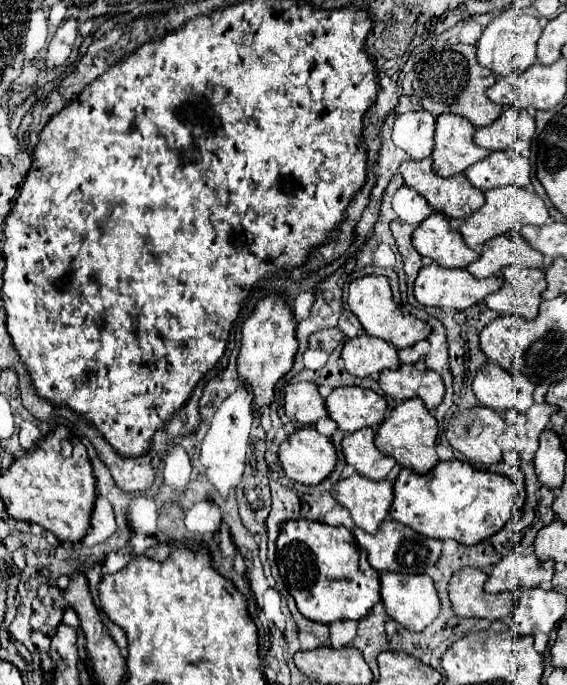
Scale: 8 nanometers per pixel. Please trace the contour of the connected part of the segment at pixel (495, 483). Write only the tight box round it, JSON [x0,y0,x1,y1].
[391,460,515,546]

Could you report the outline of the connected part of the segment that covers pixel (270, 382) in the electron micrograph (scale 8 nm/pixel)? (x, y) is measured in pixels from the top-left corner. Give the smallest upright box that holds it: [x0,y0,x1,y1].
[237,296,297,414]

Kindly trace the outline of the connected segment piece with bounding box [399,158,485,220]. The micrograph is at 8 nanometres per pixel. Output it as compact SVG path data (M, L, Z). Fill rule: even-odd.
M425 158L425 160L411 160L411 162L403 162L399 168L401 176L405 178L405 184L411 186L413 190L417 190L433 208L437 208L439 212L447 214L449 218L459 218L465 220L467 216L471 216L479 206L483 206L485 202L485 194L481 190L477 190L465 174L457 174L451 178L441 178L433 172L433 160Z

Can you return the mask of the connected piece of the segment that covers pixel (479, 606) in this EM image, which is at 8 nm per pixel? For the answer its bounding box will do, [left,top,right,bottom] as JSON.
[449,568,513,620]

